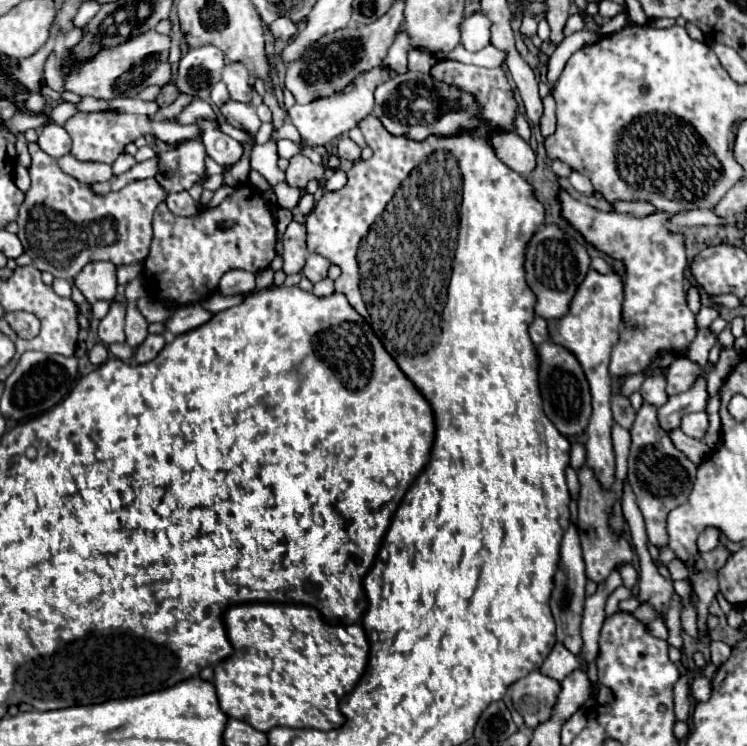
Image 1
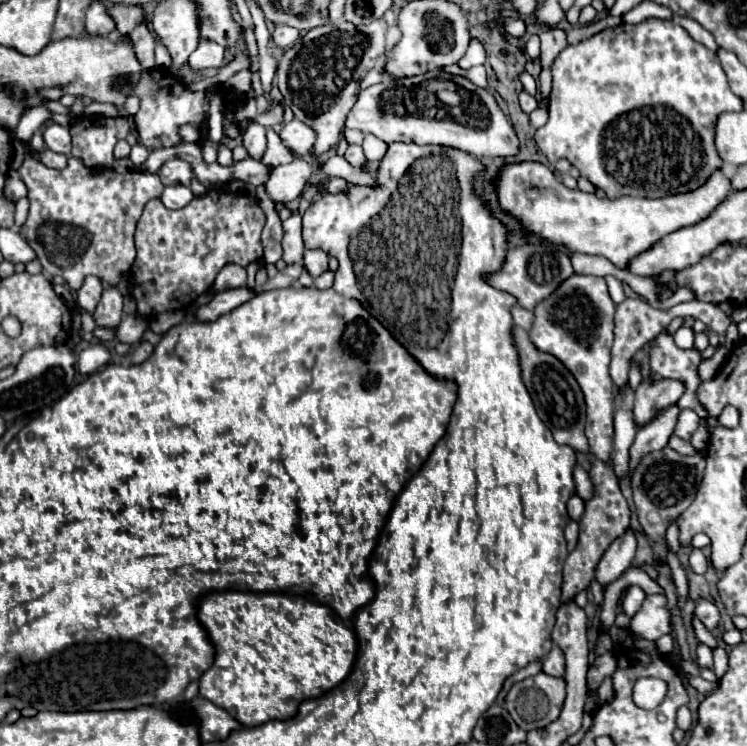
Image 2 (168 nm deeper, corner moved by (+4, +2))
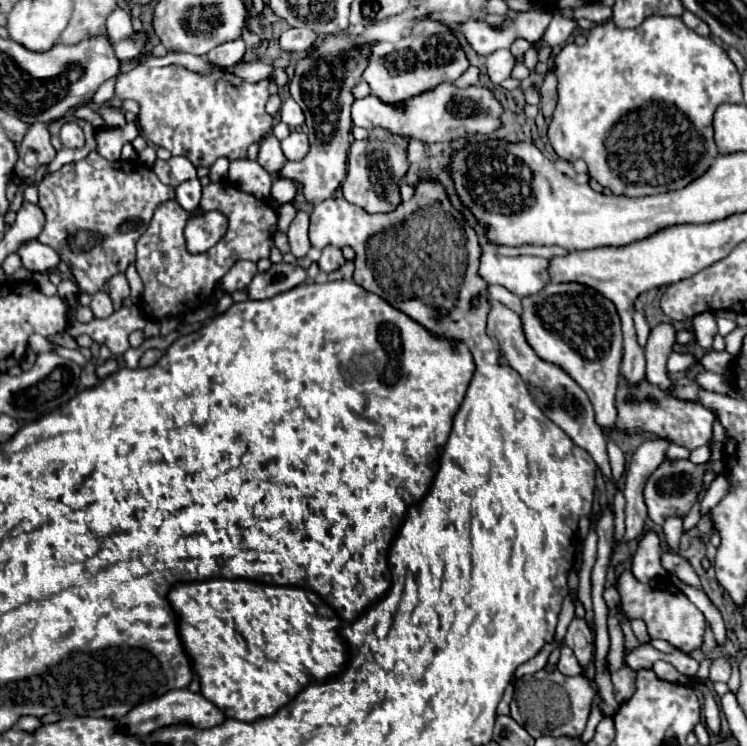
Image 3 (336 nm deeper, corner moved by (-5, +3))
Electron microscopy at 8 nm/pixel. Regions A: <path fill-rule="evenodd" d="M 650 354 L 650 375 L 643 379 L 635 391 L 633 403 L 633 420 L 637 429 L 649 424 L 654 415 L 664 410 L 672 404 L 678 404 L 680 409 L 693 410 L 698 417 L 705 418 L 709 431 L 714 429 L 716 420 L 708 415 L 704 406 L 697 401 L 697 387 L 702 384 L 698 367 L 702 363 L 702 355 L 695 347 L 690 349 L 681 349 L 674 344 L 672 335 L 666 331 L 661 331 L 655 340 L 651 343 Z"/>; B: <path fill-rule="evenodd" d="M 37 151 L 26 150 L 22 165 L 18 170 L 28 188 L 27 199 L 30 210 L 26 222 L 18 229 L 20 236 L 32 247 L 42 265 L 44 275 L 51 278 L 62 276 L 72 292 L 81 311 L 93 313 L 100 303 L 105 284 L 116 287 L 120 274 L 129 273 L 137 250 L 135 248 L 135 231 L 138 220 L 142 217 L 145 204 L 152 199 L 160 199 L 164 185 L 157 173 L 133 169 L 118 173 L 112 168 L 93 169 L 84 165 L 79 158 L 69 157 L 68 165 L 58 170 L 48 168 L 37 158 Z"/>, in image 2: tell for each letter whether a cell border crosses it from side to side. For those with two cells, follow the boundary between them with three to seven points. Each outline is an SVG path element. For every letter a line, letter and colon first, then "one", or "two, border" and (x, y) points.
A: two, border (646, 380), (678, 380), (684, 386), (678, 403)
B: two, border (104, 284), (95, 275), (88, 274), (74, 292)

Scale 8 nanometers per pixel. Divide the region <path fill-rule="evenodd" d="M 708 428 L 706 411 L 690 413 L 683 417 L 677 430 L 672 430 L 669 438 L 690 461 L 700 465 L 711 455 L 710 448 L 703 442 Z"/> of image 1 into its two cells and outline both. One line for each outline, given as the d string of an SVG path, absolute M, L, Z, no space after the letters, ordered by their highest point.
M706 411L690 413L683 417L680 428L686 436L704 441L709 428L709 418Z
M678 427L677 430L672 430L669 438L672 440L672 443L675 444L676 448L678 448L680 452L683 452L683 454L696 465L702 464L702 462L711 455L710 448L708 448L706 443L701 440L696 440L696 438L686 436L680 427Z

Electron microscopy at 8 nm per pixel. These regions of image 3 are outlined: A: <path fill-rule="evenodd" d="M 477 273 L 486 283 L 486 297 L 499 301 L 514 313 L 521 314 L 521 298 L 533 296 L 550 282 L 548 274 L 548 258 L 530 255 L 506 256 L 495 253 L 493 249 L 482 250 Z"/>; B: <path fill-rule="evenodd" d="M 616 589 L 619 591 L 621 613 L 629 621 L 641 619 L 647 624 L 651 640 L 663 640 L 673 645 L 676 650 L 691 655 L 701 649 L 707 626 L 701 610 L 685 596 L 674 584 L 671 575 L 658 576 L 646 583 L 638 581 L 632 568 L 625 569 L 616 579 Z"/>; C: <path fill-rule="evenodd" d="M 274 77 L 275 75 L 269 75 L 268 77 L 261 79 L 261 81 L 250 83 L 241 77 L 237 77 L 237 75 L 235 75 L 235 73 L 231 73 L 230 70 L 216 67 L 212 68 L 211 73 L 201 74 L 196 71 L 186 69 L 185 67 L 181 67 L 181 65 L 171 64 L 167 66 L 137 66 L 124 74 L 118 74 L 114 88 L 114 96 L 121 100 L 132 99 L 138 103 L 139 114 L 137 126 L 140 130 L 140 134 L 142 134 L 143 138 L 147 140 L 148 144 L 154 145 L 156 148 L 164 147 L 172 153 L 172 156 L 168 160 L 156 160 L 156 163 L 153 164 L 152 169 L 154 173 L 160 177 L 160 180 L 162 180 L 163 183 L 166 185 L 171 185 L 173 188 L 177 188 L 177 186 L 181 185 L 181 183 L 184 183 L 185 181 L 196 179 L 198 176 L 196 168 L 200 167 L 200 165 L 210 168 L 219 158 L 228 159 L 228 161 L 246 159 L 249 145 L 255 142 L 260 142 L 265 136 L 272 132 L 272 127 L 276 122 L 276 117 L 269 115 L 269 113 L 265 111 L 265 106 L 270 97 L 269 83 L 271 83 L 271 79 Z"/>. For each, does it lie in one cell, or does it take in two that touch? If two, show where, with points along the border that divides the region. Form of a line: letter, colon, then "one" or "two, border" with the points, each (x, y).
A: two, border (487, 285), (499, 284), (520, 298)
B: one
C: two, border (172, 156), (185, 156), (196, 167)

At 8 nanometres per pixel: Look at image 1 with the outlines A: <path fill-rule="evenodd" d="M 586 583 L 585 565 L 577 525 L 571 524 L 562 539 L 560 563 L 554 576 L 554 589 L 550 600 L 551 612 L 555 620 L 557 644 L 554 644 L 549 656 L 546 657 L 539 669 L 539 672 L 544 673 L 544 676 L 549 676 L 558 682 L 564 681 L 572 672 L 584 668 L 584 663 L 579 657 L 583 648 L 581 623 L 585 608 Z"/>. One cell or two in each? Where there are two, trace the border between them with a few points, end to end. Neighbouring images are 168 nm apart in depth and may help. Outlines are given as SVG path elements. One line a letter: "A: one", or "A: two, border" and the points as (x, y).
A: two, border (557, 643), (563, 644), (578, 657)

